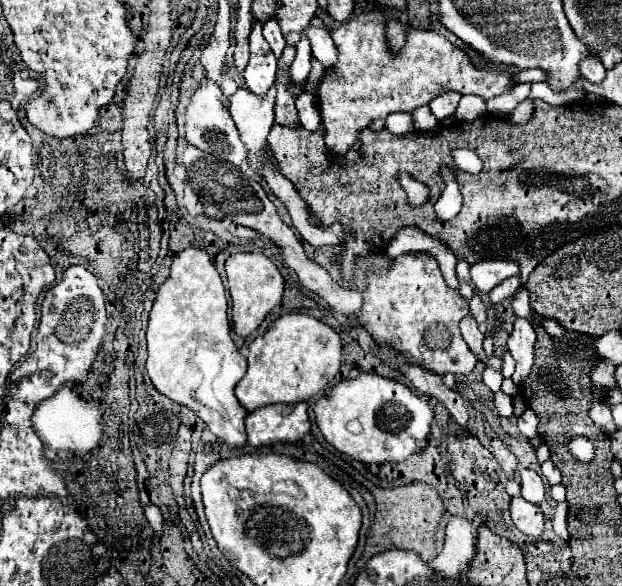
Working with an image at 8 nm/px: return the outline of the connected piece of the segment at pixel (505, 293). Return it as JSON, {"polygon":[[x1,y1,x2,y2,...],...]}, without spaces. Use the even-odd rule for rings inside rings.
{"polygon":[[510,277,510,279,504,279,498,287,496,287,496,293,500,299,508,299,512,297,520,287,520,277]]}

